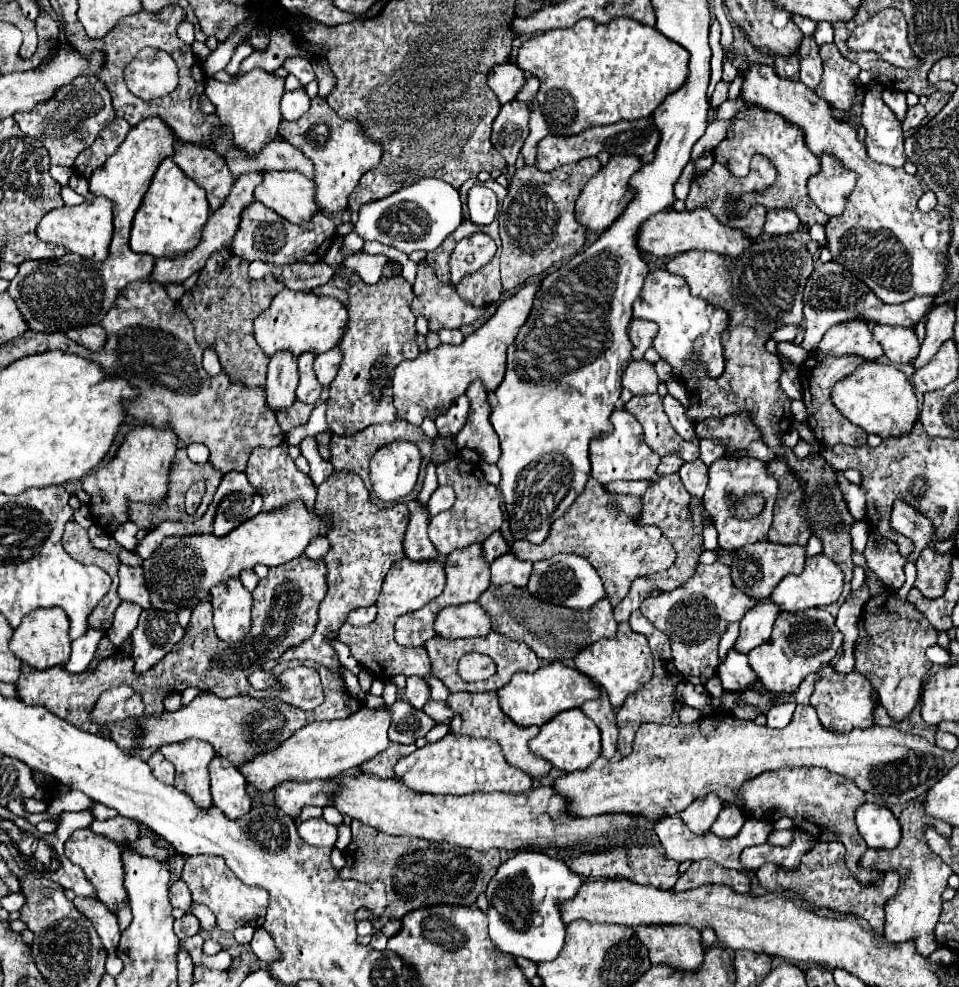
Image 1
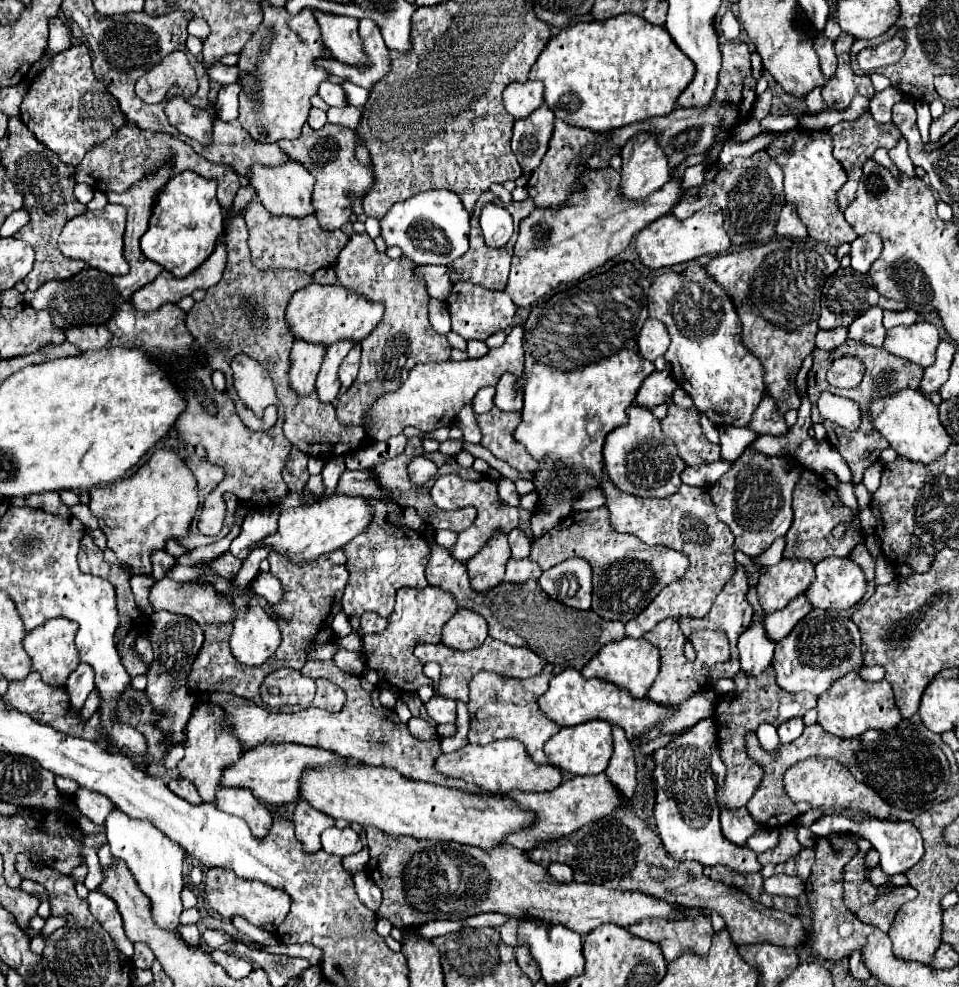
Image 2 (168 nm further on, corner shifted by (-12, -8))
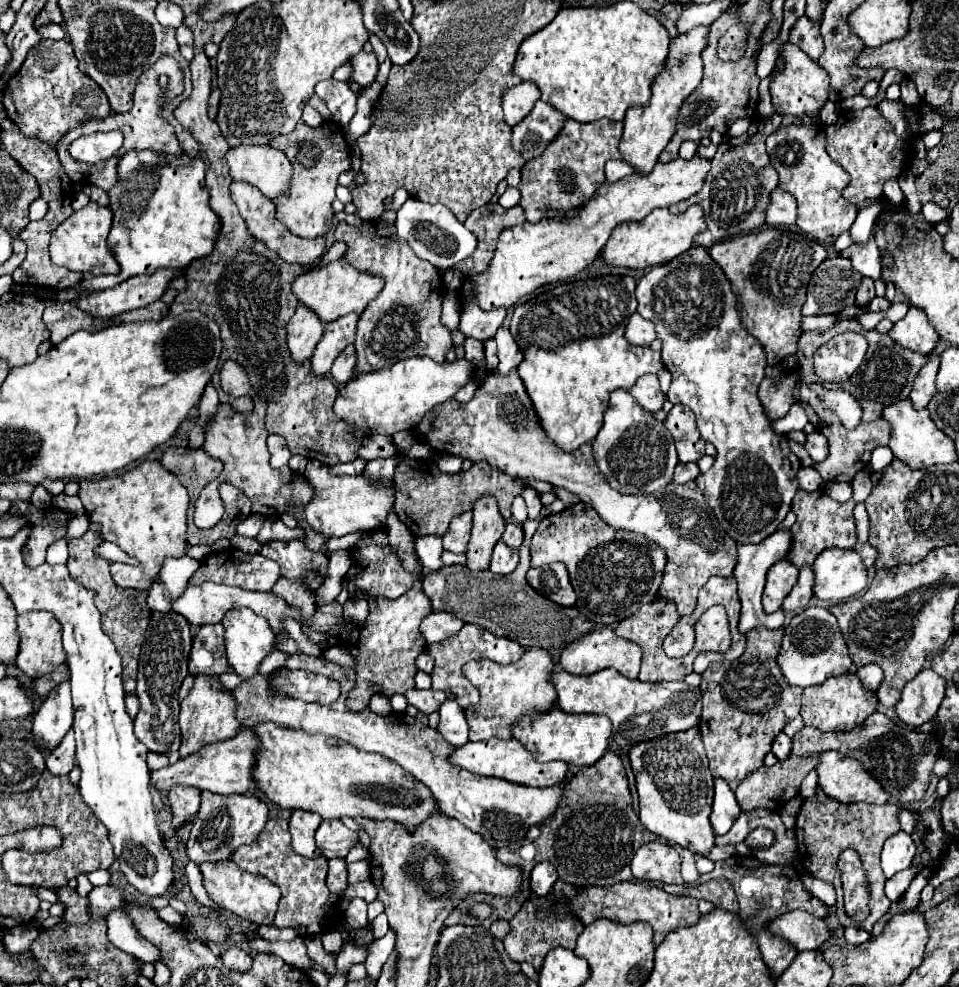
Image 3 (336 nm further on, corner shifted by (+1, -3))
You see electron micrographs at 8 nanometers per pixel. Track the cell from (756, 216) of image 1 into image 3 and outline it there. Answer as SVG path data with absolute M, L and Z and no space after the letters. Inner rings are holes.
M774 114L774 118L768 122L756 120L746 134L724 140L718 146L716 156L710 160L710 172L708 172L708 178L704 178L702 190L690 196L688 200L682 200L668 208L672 214L682 214L692 204L700 204L704 208L708 230L696 236L698 246L712 246L734 234L754 232L764 226L764 214L770 204L770 194L778 186L778 176L776 176L776 170L770 166L764 140L768 134L772 134L780 126L780 120L782 118L778 114ZM734 140L744 140L744 144L734 146Z

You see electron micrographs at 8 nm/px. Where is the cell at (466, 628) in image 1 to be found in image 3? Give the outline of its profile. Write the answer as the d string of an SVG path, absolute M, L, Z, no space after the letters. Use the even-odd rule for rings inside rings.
M432 612L422 620L420 630L422 630L426 642L432 644L432 642L442 642L442 640L458 634L462 626L464 626L464 622L450 612Z

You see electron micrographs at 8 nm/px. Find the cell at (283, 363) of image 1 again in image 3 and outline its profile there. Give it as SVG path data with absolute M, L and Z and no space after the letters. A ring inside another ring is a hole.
M296 308L296 314L292 316L292 320L286 326L286 344L290 350L290 358L296 364L306 362L316 344L320 342L324 332L324 324L320 324L320 320L316 320L316 316L312 316L312 312L308 312L308 308Z

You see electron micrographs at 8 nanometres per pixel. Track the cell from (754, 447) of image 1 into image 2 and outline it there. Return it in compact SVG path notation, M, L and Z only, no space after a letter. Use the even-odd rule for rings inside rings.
M769 395L763 397L761 405L753 413L753 421L751 421L749 429L757 431L761 435L783 435L783 433L787 433L783 413L779 413L773 397L769 397Z

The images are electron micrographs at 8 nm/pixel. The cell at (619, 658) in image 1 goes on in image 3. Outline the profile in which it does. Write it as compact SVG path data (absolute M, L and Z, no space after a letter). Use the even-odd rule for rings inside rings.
M602 628L602 630L594 630L594 632L586 634L584 638L566 646L560 656L560 666L570 674L594 674L604 668L614 668L632 680L632 678L638 678L640 660L642 660L642 650L638 644L616 636L616 632L612 628Z

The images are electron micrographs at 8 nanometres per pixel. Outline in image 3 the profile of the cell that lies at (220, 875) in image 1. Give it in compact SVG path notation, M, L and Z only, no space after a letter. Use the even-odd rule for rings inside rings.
M230 860L224 862L204 862L200 864L202 872L202 884L208 892L208 896L224 910L236 914L242 920L254 922L254 924L272 924L278 900L280 900L280 888L272 884L268 878L244 872L236 868L236 864L230 864Z

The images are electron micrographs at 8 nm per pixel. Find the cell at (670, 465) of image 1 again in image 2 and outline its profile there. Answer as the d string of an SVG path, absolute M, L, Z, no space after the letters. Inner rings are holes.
M715 461L715 463L699 465L699 467L685 467L685 471L681 473L681 481L691 487L711 487L729 469L731 469L731 463L727 461Z

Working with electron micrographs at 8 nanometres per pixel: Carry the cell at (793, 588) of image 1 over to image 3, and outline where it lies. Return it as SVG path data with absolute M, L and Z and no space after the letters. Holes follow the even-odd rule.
M828 548L812 564L814 596L818 600L848 600L866 586L866 568L854 550Z

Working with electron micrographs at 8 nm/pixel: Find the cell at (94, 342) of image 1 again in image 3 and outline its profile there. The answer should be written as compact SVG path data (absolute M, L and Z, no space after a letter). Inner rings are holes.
M50 302L44 310L44 324L50 330L50 342L60 344L64 338L78 330L88 330L96 332L96 322L94 316L80 310L78 306L72 306L70 302Z

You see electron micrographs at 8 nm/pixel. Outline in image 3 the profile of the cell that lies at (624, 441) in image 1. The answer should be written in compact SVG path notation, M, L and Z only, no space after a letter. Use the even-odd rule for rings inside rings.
M616 390L610 396L608 412L604 414L604 426L592 442L594 460L608 480L608 484L620 494L652 494L672 482L678 454L674 440L662 422L656 422L626 390Z

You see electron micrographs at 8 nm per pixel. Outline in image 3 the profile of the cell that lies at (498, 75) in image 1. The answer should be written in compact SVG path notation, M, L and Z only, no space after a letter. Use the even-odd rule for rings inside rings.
M522 82L514 88L506 88L502 96L502 110L504 110L506 124L508 126L518 124L532 110L538 98L540 98L540 92L532 82Z

